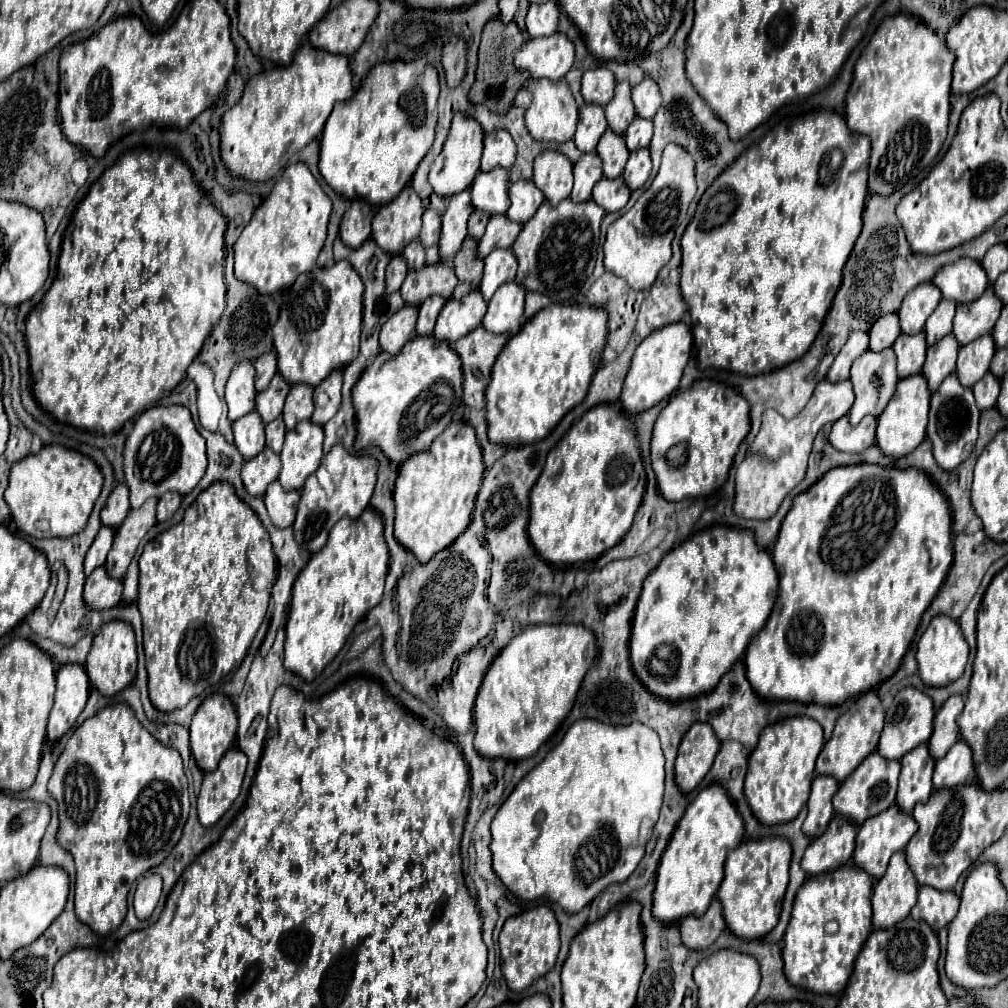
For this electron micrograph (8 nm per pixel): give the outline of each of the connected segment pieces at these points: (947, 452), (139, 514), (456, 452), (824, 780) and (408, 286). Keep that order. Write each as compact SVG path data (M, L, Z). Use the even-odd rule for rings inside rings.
M956 373L948 375L944 383L938 387L938 391L932 395L930 421L928 421L928 431L926 431L928 439L932 441L934 459L942 469L952 471L972 453L976 437L978 437L978 417L980 417L980 409L974 403L972 389L964 387L958 381Z
M146 499L144 507L132 509L124 519L124 523L116 529L116 539L104 565L110 577L114 579L124 577L128 563L136 555L140 541L156 525L156 503L158 499Z
M452 421L430 449L414 453L400 465L394 487L396 539L422 563L426 563L436 551L454 543L472 519L482 475L484 461L476 431L464 421Z
M816 775L812 781L812 793L808 799L808 817L804 821L804 833L810 837L820 837L832 815L832 797L838 791L838 781L830 775Z
M436 263L436 265L424 265L418 271L410 271L404 285L400 287L402 299L408 305L420 305L430 295L440 295L444 299L452 297L452 291L456 287L456 273L452 265L448 263Z

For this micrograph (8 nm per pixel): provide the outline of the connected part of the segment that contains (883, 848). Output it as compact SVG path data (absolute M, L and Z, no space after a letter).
M898 805L888 807L888 811L884 811L884 815L876 815L876 819L868 819L868 823L862 823L862 827L858 829L858 837L856 837L856 851L854 851L854 863L860 865L864 871L870 871L872 877L880 879L888 867L890 857L896 851L904 851L908 841L912 839L912 835L918 831L916 821L912 819L912 815L904 813Z

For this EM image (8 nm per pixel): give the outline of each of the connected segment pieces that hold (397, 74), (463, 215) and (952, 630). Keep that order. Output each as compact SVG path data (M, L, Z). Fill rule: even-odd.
M386 61L372 67L362 87L348 103L338 103L326 121L320 141L320 173L324 181L346 199L364 199L372 205L384 205L410 183L418 163L424 159L436 135L436 99L438 99L438 73L436 69L418 61Z
M470 189L450 197L448 209L444 211L442 217L442 237L440 237L440 251L444 255L442 261L454 257L460 251L462 241L466 237L466 223L474 211L476 209L472 207L470 201Z
M936 615L918 641L916 661L918 661L920 679L926 685L944 687L944 685L956 681L964 673L964 665L968 661L968 643L964 639L960 625L954 619L950 619L948 615Z

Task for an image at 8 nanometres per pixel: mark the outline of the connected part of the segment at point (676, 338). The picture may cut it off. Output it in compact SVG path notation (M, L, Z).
M678 321L678 323L664 325L660 331L652 331L652 335L648 335L648 339L640 343L632 359L630 371L626 375L624 389L620 395L624 411L630 415L636 415L640 411L646 411L658 405L662 399L670 397L678 389L680 377L690 359L690 353L692 353L692 331L686 323Z

